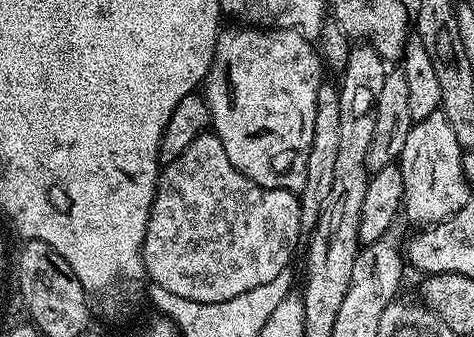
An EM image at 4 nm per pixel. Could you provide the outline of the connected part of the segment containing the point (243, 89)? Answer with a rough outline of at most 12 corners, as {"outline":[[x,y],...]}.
{"outline":[[225,27],[202,85],[230,166],[299,194],[313,41]]}

